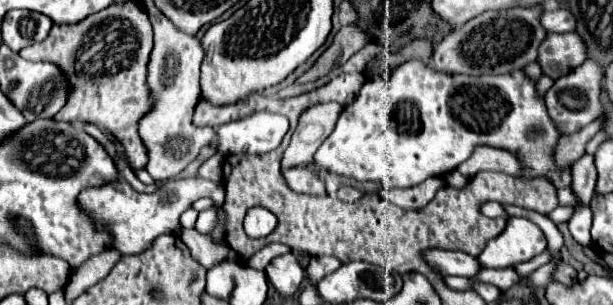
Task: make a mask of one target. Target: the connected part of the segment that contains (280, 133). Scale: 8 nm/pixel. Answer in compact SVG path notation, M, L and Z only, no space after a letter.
M255 113L239 121L225 123L217 129L221 155L235 153L269 153L279 147L289 131L289 119L275 113Z

